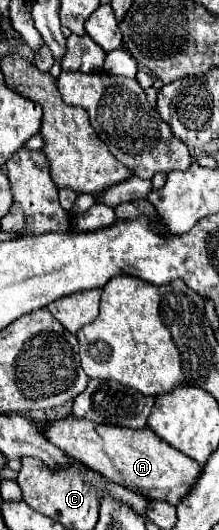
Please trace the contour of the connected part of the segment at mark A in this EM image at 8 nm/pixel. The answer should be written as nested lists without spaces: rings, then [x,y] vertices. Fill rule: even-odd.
[[[70,415],[56,421],[40,421],[40,429],[44,429],[44,435],[48,437],[48,441],[52,441],[52,445],[56,445],[68,457],[80,461],[82,465],[96,469],[108,481],[136,491],[146,499],[160,499],[170,505],[178,505],[178,501],[192,487],[202,469],[196,461],[156,437],[156,433],[152,433],[152,429],[148,427],[124,429],[92,423],[88,419],[78,419]]]

